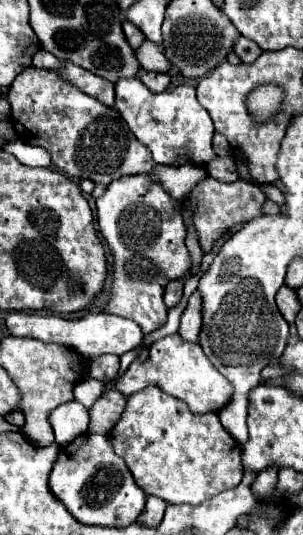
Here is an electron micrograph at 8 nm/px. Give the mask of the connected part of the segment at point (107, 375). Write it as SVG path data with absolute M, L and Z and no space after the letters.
M100 355L90 363L90 377L108 383L118 375L120 357L118 355Z

